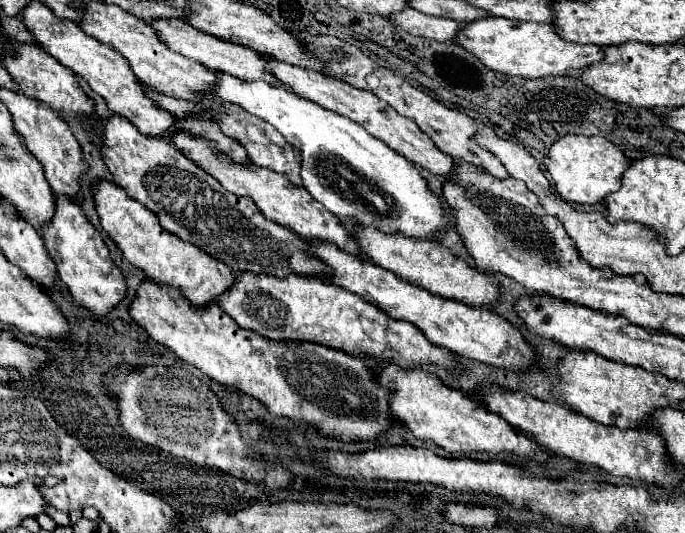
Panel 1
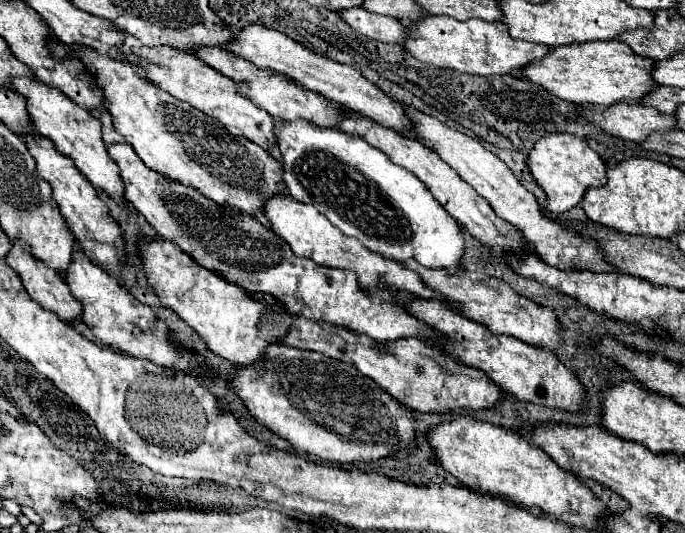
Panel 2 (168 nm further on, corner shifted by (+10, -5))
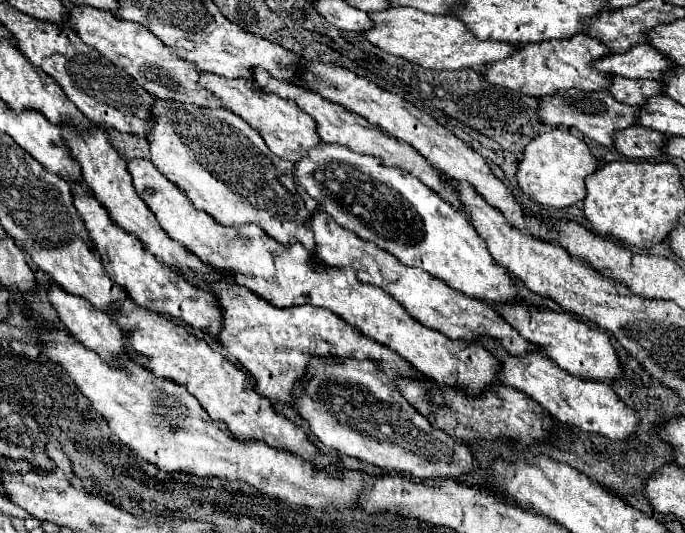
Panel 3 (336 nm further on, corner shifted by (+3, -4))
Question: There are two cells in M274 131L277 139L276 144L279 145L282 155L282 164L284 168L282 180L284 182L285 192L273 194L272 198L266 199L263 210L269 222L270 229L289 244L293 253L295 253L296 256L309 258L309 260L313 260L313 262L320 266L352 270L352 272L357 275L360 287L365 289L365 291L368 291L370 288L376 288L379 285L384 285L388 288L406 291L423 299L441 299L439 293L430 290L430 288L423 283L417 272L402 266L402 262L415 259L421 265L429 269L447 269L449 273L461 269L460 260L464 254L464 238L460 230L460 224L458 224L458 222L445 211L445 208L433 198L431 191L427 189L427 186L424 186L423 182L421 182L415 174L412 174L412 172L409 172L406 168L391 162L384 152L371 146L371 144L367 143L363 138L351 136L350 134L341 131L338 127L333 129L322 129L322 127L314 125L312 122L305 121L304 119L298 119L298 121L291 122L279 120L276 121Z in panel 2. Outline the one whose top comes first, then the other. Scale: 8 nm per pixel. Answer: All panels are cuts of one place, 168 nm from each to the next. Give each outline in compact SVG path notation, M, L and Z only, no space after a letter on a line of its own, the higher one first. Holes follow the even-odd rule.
M304 119L279 120L274 131L282 155L284 189L290 197L315 207L346 237L354 238L383 258L397 263L415 259L429 269L447 269L449 273L461 269L464 238L460 224L433 198L431 191L415 174L391 162L384 152L363 138L351 136L338 127L322 129Z
M286 192L273 194L272 198L266 199L263 210L270 229L289 244L296 256L309 258L320 266L352 270L357 275L360 287L365 291L384 285L388 288L406 291L423 299L441 299L439 293L430 290L423 283L417 272L404 268L402 263L397 263L395 260L388 260L374 254L374 252L362 246L361 242L346 237L341 230L338 230L337 226L329 222L327 217L318 213L315 207L295 200L295 198L290 197L290 194Z

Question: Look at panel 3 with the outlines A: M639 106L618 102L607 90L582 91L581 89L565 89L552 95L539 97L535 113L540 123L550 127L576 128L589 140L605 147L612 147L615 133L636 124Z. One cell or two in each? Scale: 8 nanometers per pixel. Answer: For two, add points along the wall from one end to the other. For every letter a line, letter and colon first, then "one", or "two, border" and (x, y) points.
A: one

